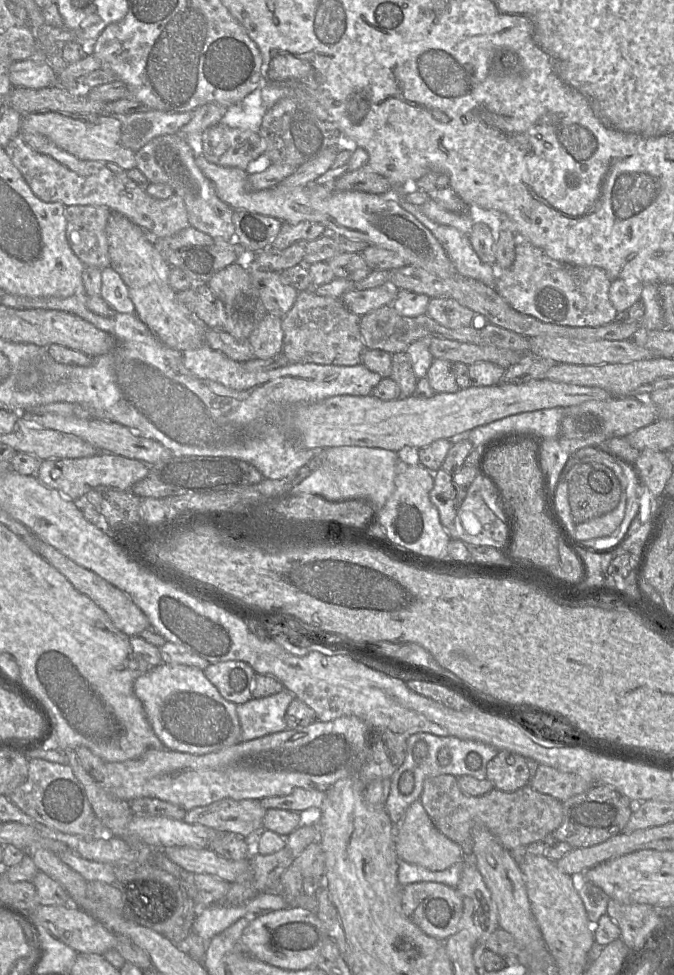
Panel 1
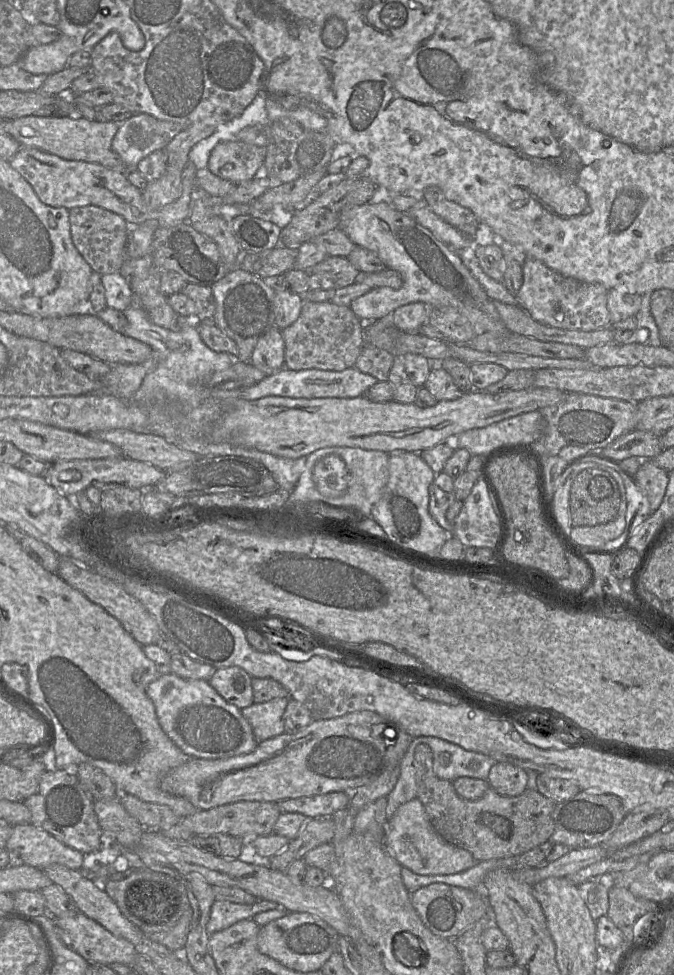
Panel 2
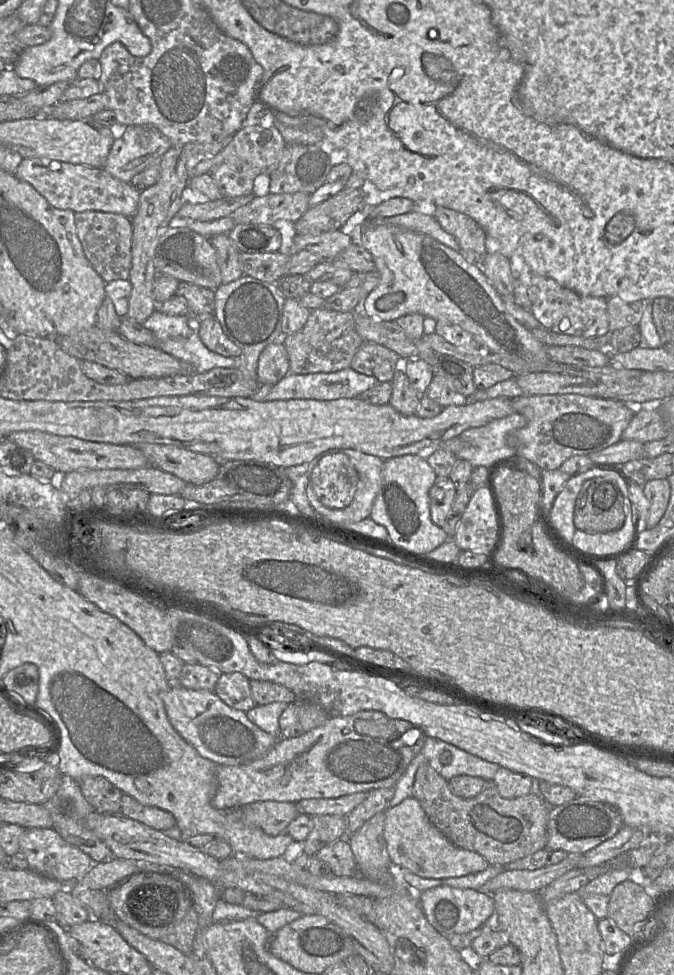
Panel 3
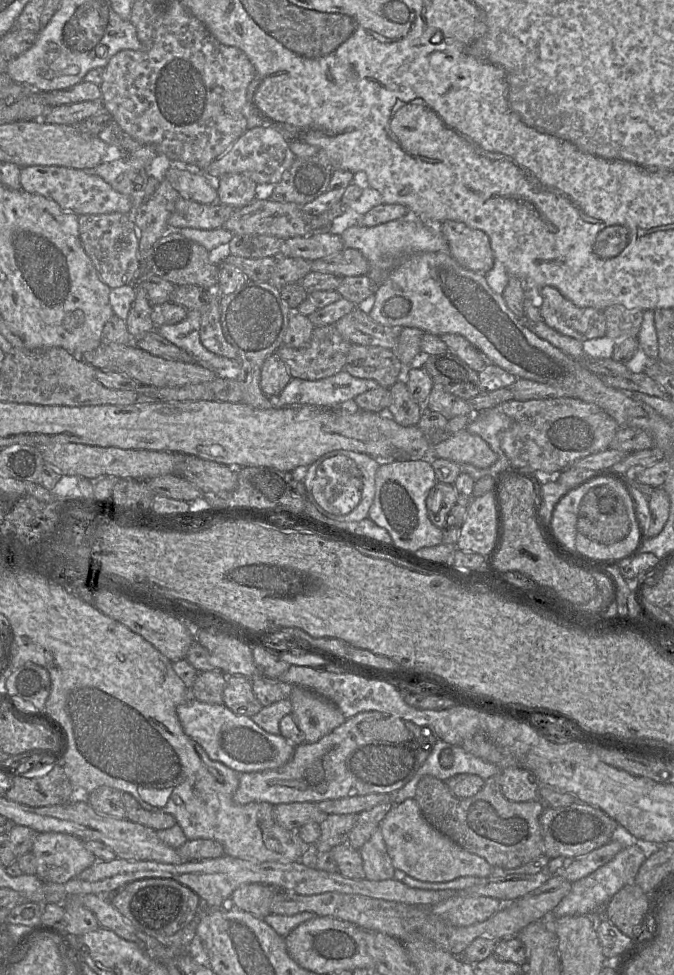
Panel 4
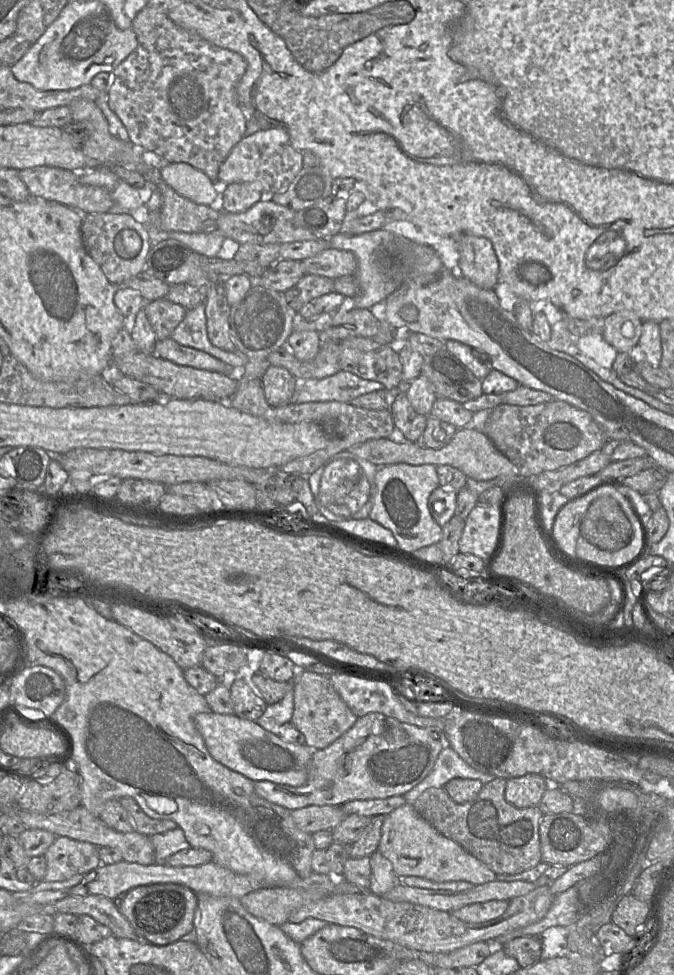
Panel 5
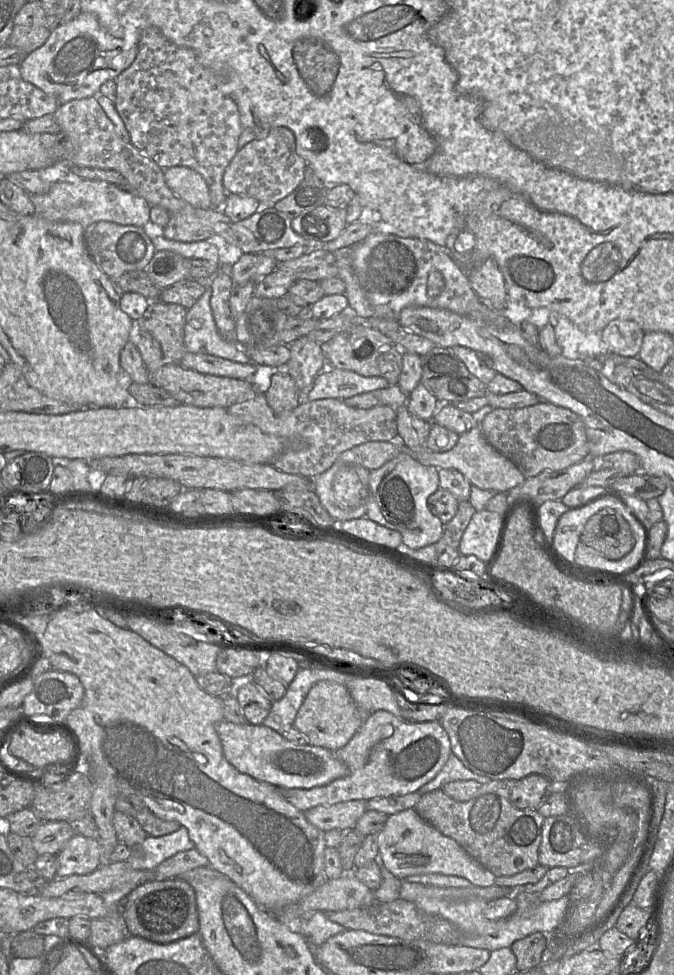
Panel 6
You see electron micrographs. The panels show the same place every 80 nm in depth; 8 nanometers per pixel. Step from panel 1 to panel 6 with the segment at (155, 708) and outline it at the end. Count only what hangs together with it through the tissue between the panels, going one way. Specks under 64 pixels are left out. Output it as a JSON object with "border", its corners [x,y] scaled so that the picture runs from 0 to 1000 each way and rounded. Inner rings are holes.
{"border":[[[332,737],[320,743],[320,750],[331,773],[343,785],[358,793],[411,807],[458,809],[516,794],[516,787],[499,776],[497,770],[457,763],[441,764],[389,743],[356,744]]]}

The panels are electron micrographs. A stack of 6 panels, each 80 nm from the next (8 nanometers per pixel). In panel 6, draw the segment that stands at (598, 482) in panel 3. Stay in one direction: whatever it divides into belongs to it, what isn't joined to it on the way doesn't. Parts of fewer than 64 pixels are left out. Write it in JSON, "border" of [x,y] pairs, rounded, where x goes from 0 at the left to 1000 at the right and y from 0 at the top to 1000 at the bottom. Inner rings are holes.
{"border":[[[896,521],[874,531],[861,555],[908,575],[923,573],[942,560],[935,538],[908,521]]]}

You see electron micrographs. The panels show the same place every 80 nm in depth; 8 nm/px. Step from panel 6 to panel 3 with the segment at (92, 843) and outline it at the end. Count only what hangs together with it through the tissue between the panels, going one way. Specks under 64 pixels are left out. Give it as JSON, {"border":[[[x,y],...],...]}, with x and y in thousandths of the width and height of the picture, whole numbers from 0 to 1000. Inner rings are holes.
{"border":[[[77,849],[37,850],[28,862],[28,873],[39,877],[43,891],[91,906],[108,906],[131,894],[139,884],[113,868],[96,863]]]}

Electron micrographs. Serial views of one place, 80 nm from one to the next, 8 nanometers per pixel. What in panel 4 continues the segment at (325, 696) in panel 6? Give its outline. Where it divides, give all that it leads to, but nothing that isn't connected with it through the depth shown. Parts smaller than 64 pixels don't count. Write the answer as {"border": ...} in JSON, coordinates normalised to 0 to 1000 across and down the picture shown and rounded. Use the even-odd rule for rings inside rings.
{"border":[[[435,704],[430,718],[432,732],[455,762],[473,760],[513,738],[497,722],[458,707]]]}

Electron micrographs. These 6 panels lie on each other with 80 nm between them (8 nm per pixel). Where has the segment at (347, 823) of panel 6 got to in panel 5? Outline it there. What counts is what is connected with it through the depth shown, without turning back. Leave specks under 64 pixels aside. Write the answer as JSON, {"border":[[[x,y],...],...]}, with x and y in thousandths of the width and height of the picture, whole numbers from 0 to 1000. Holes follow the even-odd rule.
{"border":[[[458,826],[432,832],[441,848],[458,855],[476,851],[493,851],[513,836],[506,827],[491,826]]]}

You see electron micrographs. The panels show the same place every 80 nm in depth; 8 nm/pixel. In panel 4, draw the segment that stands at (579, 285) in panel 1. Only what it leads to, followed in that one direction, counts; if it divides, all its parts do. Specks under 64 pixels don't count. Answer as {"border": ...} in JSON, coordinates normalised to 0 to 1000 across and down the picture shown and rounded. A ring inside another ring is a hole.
{"border":[[[820,293],[801,295],[800,301],[801,321],[815,335],[862,351],[899,344],[895,318],[858,315]]]}

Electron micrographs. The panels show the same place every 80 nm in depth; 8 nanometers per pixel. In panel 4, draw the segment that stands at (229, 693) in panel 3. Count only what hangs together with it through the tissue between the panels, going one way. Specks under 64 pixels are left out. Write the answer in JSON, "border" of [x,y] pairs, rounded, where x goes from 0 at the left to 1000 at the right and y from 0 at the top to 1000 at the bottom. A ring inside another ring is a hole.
{"border":[[[361,692],[337,693],[331,721],[349,732],[369,735],[390,726],[375,710],[372,696]]]}

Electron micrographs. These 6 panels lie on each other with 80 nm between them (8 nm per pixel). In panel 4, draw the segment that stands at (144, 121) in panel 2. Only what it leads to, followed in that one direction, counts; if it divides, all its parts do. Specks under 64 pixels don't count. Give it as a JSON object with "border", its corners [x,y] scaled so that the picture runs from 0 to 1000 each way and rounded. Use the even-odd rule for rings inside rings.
{"border":[[[184,135],[180,141],[184,161],[151,165],[139,172],[139,178],[148,181],[172,196],[196,201],[200,198],[197,184],[208,175],[217,175],[226,163],[234,159],[228,151],[209,148]]]}

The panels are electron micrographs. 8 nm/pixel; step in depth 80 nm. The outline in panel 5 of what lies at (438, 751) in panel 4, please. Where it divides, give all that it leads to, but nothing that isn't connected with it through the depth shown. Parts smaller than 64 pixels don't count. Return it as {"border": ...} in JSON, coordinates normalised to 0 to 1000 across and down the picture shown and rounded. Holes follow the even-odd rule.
{"border":[[[660,764],[650,774],[639,792],[598,817],[604,824],[616,821],[635,808],[659,807],[672,798],[706,799],[721,804],[736,797],[705,790],[696,786],[666,764]]]}

